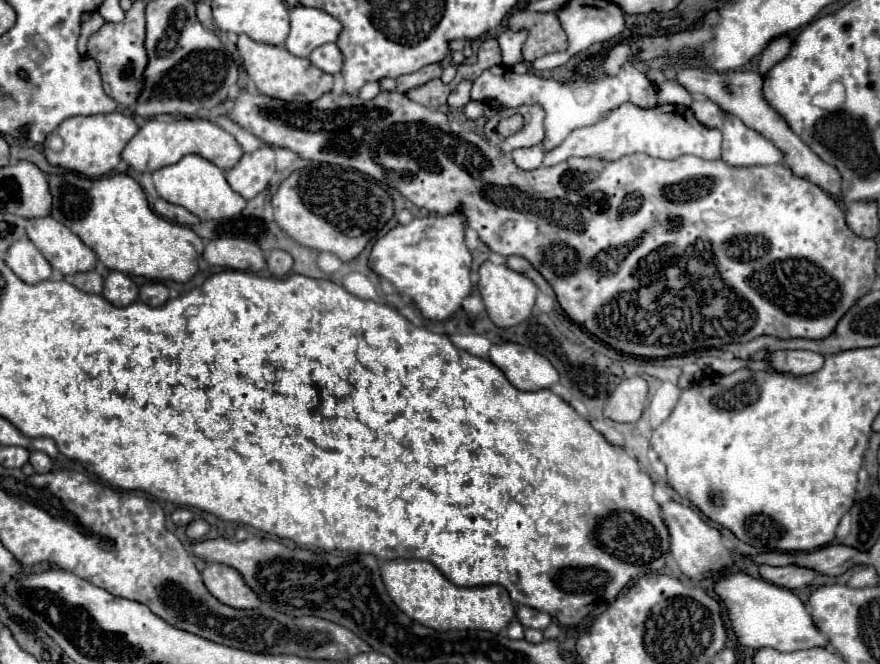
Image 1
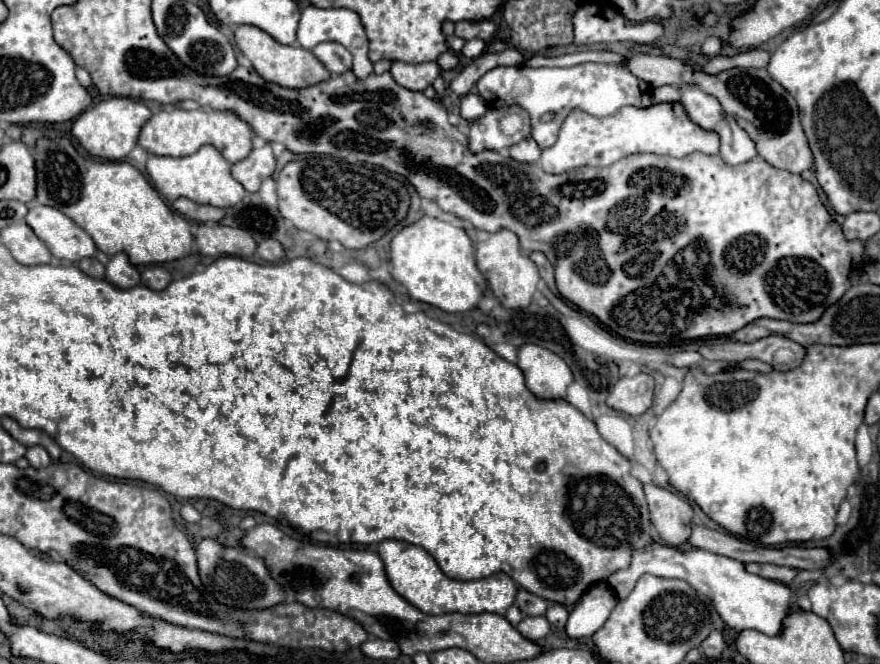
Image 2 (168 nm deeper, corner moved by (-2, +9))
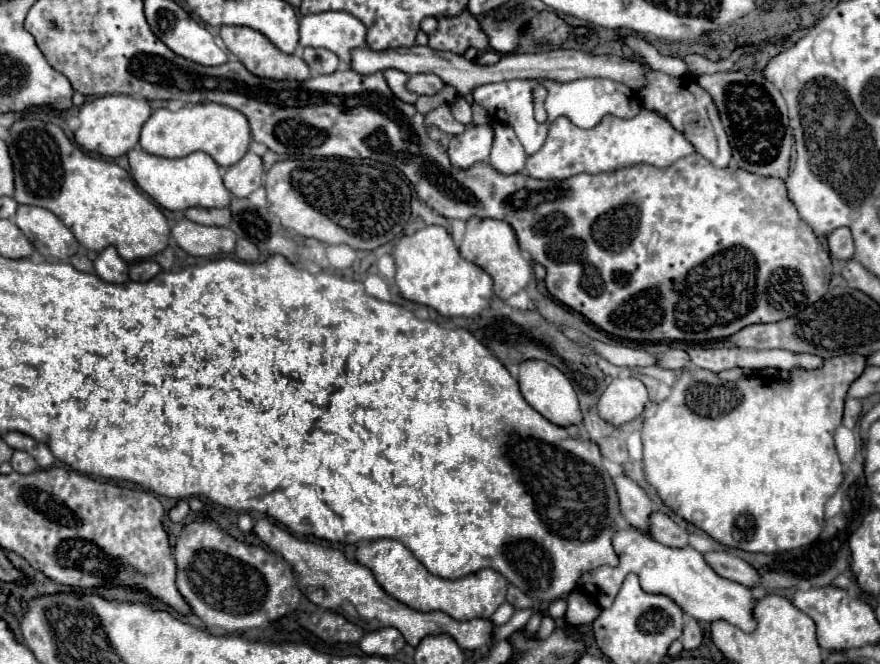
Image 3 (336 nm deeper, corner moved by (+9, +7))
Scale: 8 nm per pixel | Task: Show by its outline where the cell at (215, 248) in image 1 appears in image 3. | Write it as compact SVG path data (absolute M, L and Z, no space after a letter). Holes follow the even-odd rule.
M182 219L171 229L170 243L176 243L194 257L228 255L236 247L236 233L228 227L206 227Z

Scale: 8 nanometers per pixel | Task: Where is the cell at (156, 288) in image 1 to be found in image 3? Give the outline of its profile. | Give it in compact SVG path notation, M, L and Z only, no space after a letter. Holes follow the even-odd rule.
M144 259L130 265L130 279L132 281L150 281L160 271L160 265L156 261Z

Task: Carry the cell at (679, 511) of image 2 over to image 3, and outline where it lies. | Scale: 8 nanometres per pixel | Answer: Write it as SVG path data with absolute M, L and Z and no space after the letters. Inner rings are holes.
M618 475L614 477L614 485L620 499L620 513L622 517L636 529L646 531L648 527L648 515L652 513L652 501L642 491L640 485L636 485L632 479Z

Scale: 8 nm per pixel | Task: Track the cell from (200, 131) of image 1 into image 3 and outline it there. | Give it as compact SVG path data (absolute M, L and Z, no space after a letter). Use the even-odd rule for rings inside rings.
M220 103L184 105L178 111L158 109L144 123L142 135L140 135L140 145L146 153L160 155L160 157L172 157L172 159L186 157L194 151L204 151L220 167L230 167L244 157L244 153L248 151L248 145L252 141L250 127L246 121L248 119L240 111L220 105Z

